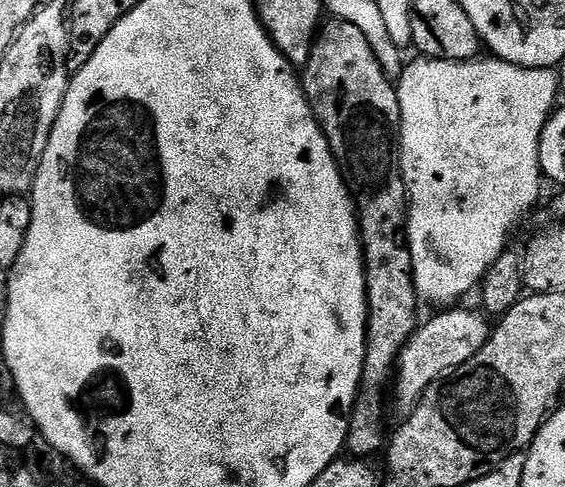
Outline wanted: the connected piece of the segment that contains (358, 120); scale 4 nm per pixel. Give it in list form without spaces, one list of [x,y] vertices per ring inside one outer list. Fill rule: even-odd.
[[[333,18],[329,20],[325,27],[319,32],[315,38],[312,51],[309,53],[308,63],[302,67],[300,75],[300,84],[302,86],[302,94],[306,97],[306,101],[310,104],[310,109],[317,119],[318,125],[322,129],[322,134],[328,139],[328,147],[332,151],[332,155],[338,164],[338,170],[342,172],[342,178],[346,184],[346,189],[350,193],[350,198],[354,201],[354,212],[358,215],[358,234],[362,240],[362,258],[366,264],[366,354],[364,355],[364,367],[362,368],[362,388],[358,394],[358,403],[354,406],[354,411],[350,415],[350,433],[346,437],[346,449],[349,456],[355,459],[366,459],[383,448],[384,437],[382,441],[382,392],[387,392],[388,382],[391,380],[392,374],[395,372],[398,357],[402,354],[402,349],[408,343],[408,339],[414,334],[414,330],[420,324],[420,316],[418,317],[418,305],[420,306],[420,298],[417,289],[413,283],[412,271],[412,255],[409,254],[406,234],[407,219],[407,196],[405,180],[402,177],[401,163],[399,161],[399,137],[401,135],[401,115],[400,115],[400,99],[397,98],[397,88],[395,82],[391,80],[389,74],[383,71],[382,64],[379,62],[375,52],[372,51],[371,44],[368,43],[364,36],[364,31],[356,24],[350,24],[344,20]]]

